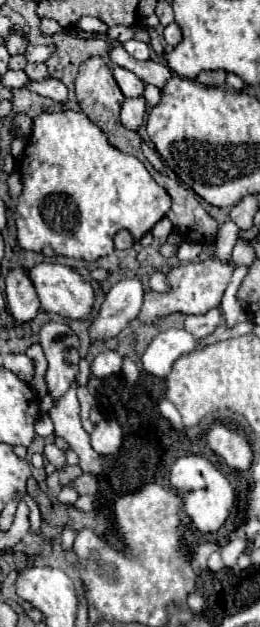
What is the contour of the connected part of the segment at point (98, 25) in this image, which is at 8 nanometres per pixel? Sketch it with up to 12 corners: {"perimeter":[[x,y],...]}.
{"perimeter":[[85,16],[77,26],[85,32],[107,32],[99,18]]}

